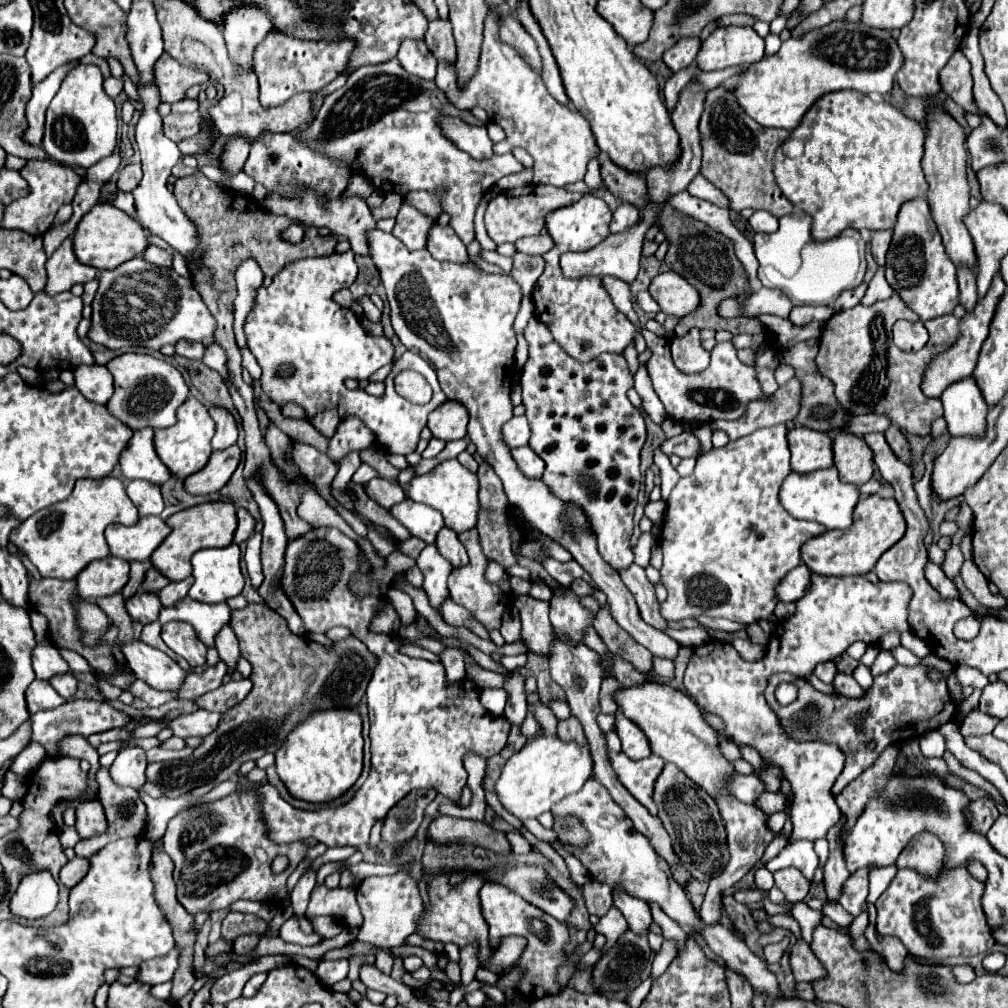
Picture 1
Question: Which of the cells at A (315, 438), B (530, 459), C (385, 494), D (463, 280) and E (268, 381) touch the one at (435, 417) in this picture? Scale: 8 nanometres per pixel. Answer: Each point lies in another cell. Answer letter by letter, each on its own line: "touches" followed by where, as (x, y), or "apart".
A: apart
B: apart
C: apart
D: touches (465, 408)
E: touches (433, 410)

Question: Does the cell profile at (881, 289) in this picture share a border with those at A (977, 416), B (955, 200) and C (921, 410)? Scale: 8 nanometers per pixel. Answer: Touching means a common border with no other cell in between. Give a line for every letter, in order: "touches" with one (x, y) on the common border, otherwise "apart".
A: apart
B: apart
C: touches (877, 301)

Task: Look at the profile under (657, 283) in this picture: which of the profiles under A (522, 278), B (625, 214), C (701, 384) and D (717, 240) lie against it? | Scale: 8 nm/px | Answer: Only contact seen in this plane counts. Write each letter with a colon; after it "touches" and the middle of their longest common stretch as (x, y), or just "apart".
A: apart
B: apart
C: apart
D: touches (691, 286)

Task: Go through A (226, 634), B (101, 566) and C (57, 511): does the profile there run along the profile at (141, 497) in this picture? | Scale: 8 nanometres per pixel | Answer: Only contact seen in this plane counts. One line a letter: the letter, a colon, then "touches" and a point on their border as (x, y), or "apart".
A: apart
B: apart
C: touches (131, 502)

